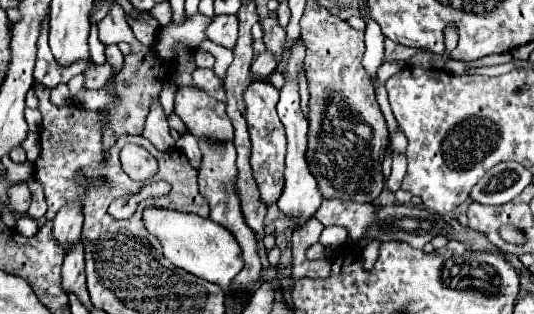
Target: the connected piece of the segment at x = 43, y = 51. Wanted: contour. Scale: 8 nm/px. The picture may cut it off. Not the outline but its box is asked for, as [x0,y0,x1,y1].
[35,20,91,88]

